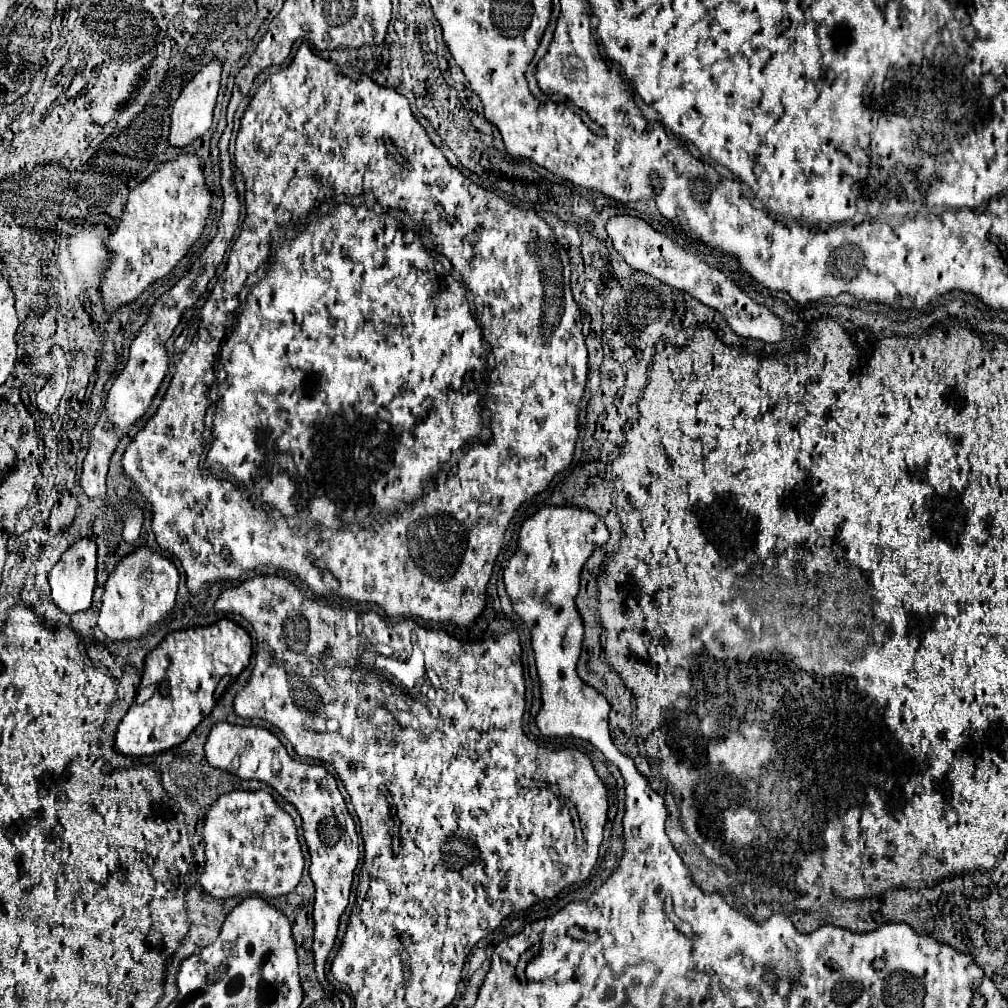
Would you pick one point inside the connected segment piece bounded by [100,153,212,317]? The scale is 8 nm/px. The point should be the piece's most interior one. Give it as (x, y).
(164, 216)

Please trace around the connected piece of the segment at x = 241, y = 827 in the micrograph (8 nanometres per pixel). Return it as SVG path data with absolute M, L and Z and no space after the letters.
M230 791L220 795L204 813L202 835L206 859L200 885L216 899L228 897L278 897L298 885L304 857L292 817L268 791Z

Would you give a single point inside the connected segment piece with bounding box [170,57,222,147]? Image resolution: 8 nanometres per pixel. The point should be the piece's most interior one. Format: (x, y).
(192, 115)

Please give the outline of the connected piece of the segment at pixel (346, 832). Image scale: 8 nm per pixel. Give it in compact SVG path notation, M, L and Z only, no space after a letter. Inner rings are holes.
M216 723L204 745L206 759L212 767L236 773L242 779L258 779L272 785L286 801L290 801L300 817L304 839L310 851L310 875L316 885L314 895L315 938L312 951L315 960L316 977L320 983L328 983L324 977L324 963L328 953L334 947L334 939L338 933L340 915L348 905L350 885L354 877L354 869L358 865L358 837L354 819L350 817L346 803L338 791L336 779L322 765L308 765L294 761L284 745L262 727L240 727L230 723Z

